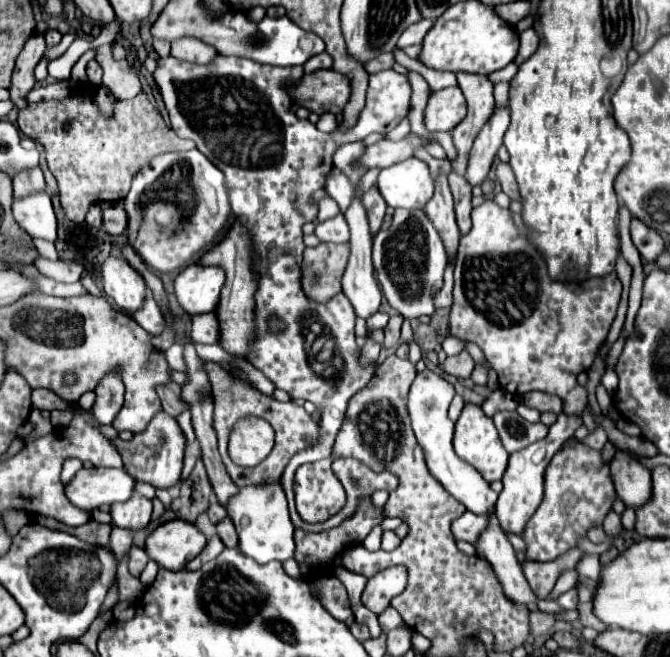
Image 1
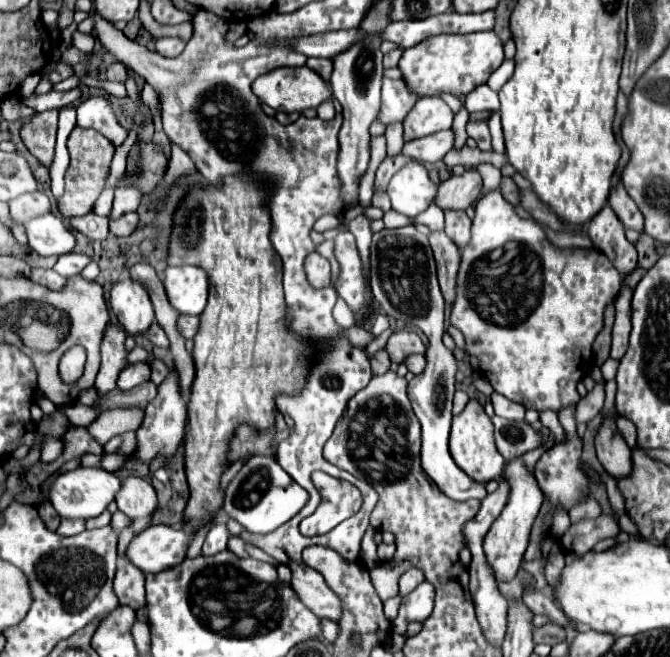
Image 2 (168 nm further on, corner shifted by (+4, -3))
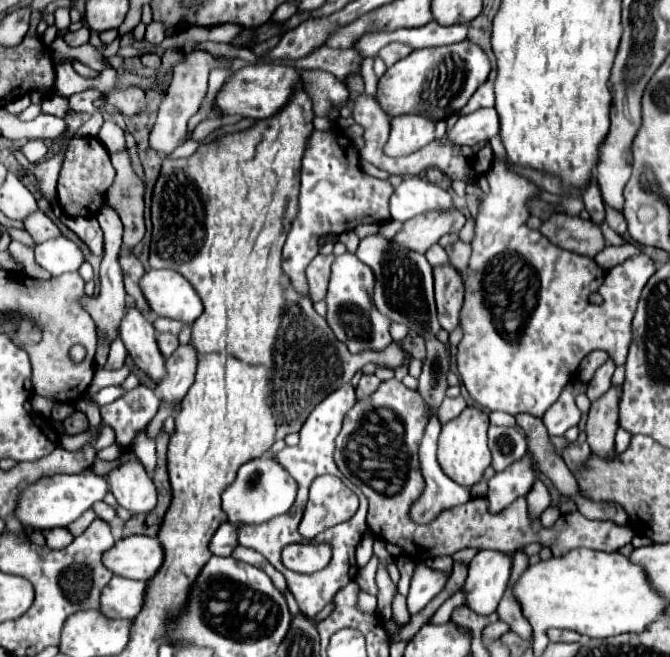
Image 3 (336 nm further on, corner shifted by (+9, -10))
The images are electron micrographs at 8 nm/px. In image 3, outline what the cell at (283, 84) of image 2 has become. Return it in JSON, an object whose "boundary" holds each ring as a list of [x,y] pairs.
{"boundary":[[[254,64],[234,70],[222,88],[216,94],[216,106],[226,116],[242,116],[242,118],[270,118],[276,114],[290,98],[294,86],[298,82],[298,72],[284,64]]]}

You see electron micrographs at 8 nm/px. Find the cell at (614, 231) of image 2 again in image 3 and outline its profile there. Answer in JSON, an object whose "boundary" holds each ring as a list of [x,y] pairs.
{"boundary":[[[592,178],[584,192],[582,192],[582,200],[584,200],[584,206],[590,214],[590,220],[594,224],[600,224],[604,220],[604,202],[602,202],[602,196],[600,196],[600,188],[598,188],[598,182],[596,178]]]}

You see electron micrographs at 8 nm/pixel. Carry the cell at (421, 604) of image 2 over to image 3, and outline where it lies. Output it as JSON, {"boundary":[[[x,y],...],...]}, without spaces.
{"boundary":[[[424,560],[414,562],[414,576],[410,582],[408,594],[408,610],[410,614],[420,612],[448,582],[450,574],[430,568]]]}

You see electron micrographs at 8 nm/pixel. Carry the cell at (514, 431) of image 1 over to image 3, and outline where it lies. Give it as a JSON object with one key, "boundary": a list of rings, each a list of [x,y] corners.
{"boundary":[[[490,426],[488,430],[488,446],[492,452],[492,468],[502,472],[512,462],[520,460],[526,454],[526,438],[514,428],[498,428]]]}

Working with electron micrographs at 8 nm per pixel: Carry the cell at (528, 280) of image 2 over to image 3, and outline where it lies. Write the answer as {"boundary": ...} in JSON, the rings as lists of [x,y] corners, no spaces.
{"boundary":[[[508,158],[496,160],[486,178],[490,184],[490,194],[482,200],[476,216],[472,258],[464,280],[466,296],[460,312],[464,336],[458,344],[456,366],[460,368],[458,372],[468,394],[480,406],[510,412],[512,416],[518,412],[528,412],[540,418],[552,402],[556,402],[564,386],[574,378],[582,358],[588,356],[588,340],[598,340],[598,348],[606,350],[618,366],[625,364],[628,346],[632,342],[634,314],[606,314],[600,306],[590,304],[588,296],[602,286],[606,272],[592,258],[562,250],[554,246],[540,230],[530,230],[526,226],[526,220],[530,218],[528,200],[536,198],[540,188],[514,172]]]}

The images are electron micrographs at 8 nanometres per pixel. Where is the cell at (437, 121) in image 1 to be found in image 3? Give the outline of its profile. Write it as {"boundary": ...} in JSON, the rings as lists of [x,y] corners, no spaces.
{"boundary":[[[404,114],[390,120],[390,138],[384,146],[388,156],[408,156],[434,140],[434,122],[420,114]]]}

